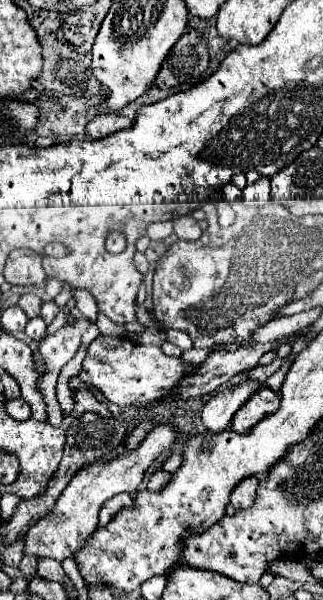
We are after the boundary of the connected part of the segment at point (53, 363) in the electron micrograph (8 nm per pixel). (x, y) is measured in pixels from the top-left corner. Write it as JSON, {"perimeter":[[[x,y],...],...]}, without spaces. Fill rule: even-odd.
{"perimeter":[[[78,318],[72,324],[64,324],[56,334],[46,336],[40,342],[39,353],[46,365],[46,372],[38,380],[38,390],[46,402],[50,426],[60,426],[64,422],[64,414],[56,398],[56,378],[62,366],[74,358],[82,344],[92,344],[98,334],[96,324],[86,318]]]}

